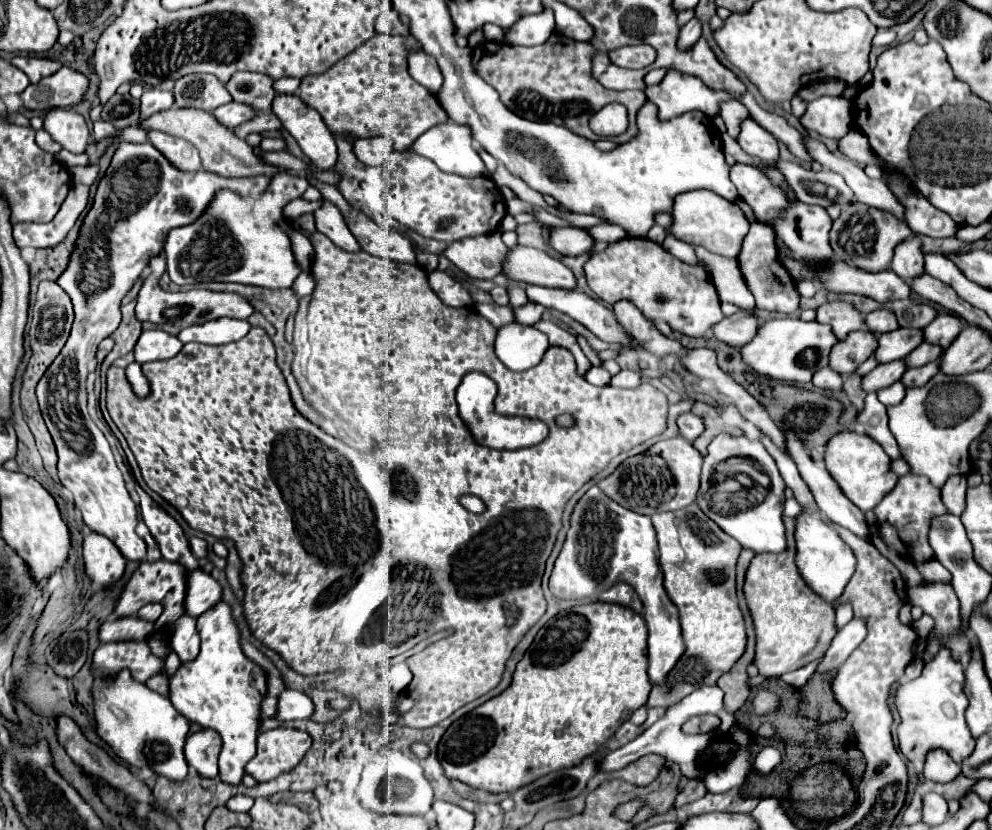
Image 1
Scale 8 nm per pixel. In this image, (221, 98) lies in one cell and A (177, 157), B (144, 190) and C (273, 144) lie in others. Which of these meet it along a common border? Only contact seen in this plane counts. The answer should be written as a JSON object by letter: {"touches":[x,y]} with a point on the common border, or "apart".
{"A":"apart","B":"apart","C":"apart"}

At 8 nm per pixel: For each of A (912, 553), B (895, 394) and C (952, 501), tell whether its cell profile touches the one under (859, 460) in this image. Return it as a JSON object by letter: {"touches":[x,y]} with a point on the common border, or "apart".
{"A":{"touches":[887,494]},"B":"apart","C":"apart"}

